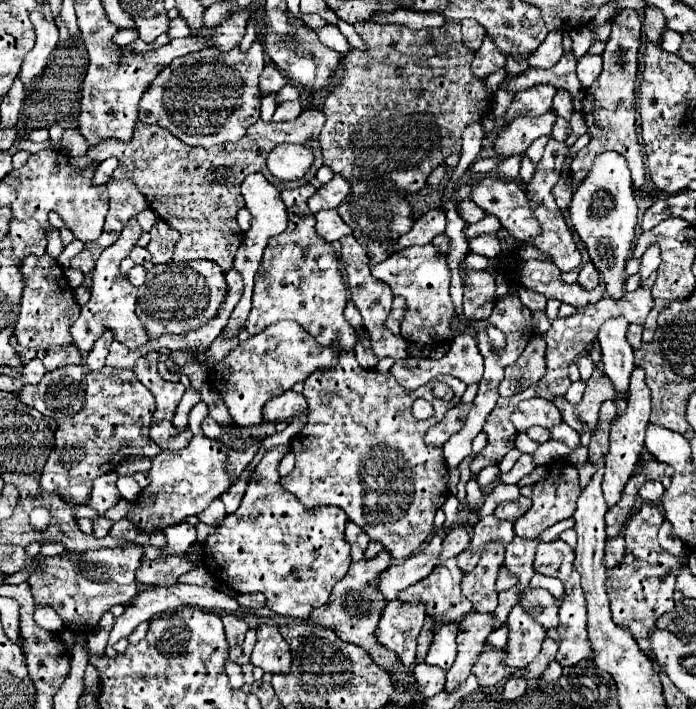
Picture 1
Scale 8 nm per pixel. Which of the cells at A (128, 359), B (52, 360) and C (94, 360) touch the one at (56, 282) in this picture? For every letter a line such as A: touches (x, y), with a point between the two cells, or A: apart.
A: apart
B: touches (59, 345)
C: apart

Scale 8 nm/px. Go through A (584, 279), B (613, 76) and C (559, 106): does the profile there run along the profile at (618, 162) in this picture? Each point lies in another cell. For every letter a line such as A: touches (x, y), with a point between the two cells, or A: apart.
A: touches (597, 270)
B: touches (616, 153)
C: apart

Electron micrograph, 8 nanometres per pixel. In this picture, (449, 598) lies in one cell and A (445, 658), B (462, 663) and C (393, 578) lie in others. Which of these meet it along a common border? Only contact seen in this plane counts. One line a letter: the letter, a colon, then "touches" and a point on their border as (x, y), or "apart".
A: touches (446, 623)
B: touches (464, 616)
C: touches (416, 582)

